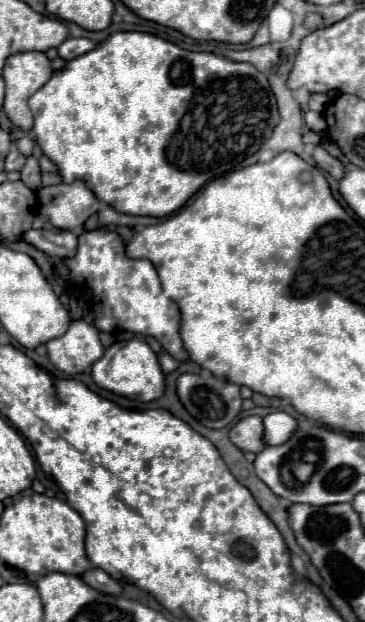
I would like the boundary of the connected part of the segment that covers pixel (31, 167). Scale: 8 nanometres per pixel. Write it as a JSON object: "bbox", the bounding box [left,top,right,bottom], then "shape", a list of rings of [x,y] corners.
{"bbox":[21,156,41,192],"shape":[[[33,156],[27,158],[27,162],[21,170],[21,182],[33,192],[37,192],[41,188],[41,168],[39,168],[39,162]]]}

